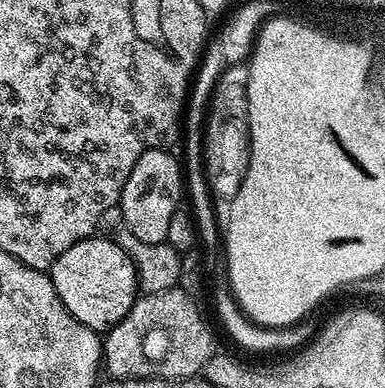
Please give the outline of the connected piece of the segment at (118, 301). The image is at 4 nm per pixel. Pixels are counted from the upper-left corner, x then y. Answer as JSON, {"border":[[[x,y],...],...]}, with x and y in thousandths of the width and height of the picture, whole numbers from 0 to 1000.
{"border":[[[262,603],[195,624],[184,644],[164,644],[138,678],[132,719],[164,789],[174,789],[179,807],[216,830],[216,840],[255,861],[299,843],[361,763],[356,698],[340,665],[296,619]]]}

